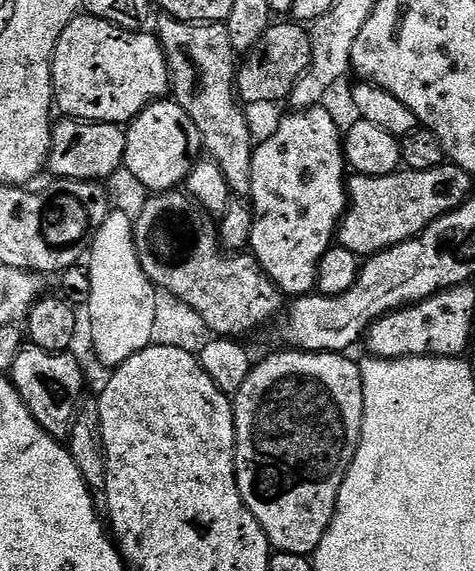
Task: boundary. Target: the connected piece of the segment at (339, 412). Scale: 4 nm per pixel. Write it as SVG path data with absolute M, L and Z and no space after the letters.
M294 348L282 351L284 354L271 354L264 362L256 361L249 372L249 380L241 384L239 391L233 396L235 408L235 479L237 488L257 524L265 532L276 551L284 554L314 555L315 549L321 544L325 532L330 528L335 515L337 496L341 492L341 484L353 464L353 456L359 447L361 424L363 423L363 381L359 371L359 362L350 362L343 354L308 354Z

